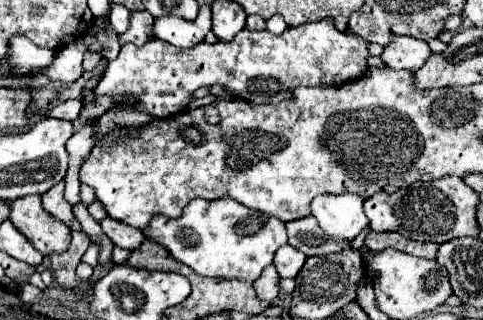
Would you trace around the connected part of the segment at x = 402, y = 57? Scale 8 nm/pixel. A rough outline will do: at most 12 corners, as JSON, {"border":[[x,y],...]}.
{"border":[[411,36],[393,38],[381,60],[393,70],[415,72],[431,50]]}

